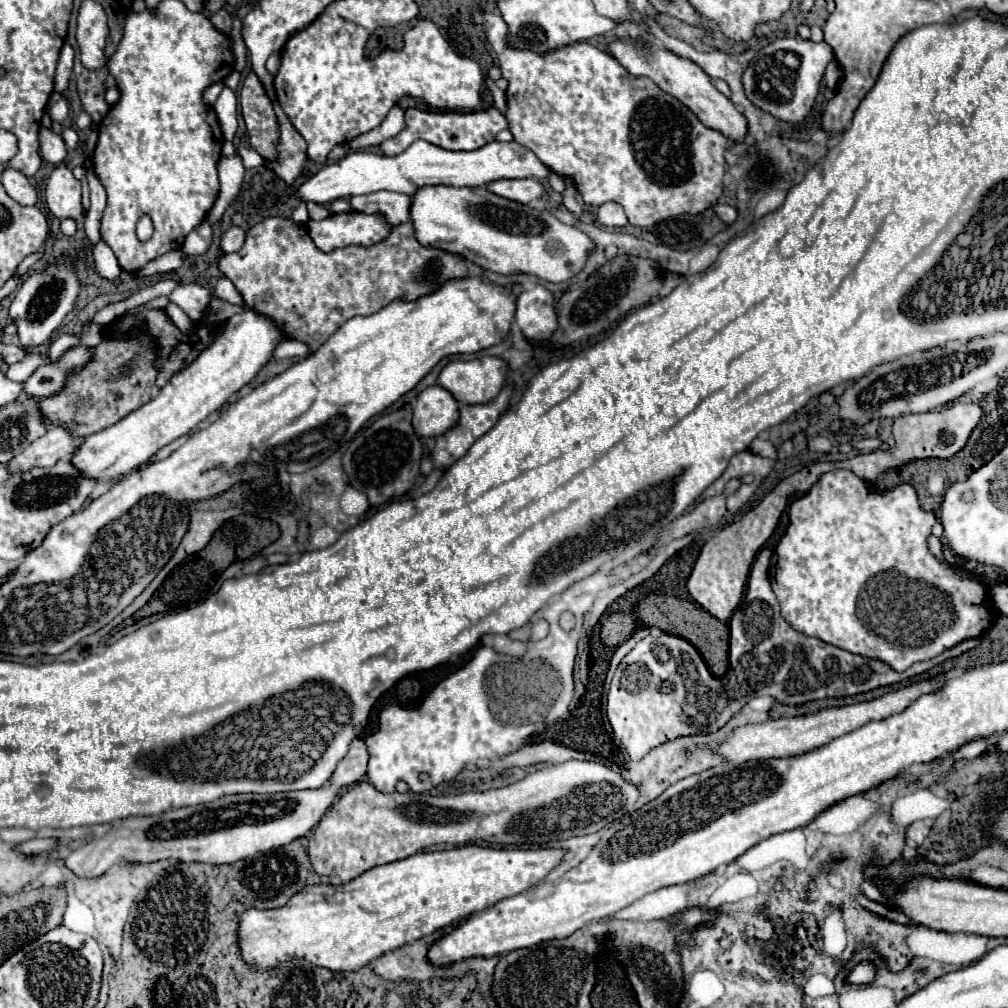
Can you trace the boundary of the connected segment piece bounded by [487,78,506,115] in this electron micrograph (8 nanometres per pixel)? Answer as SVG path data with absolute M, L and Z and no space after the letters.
M487 78L487 88L491 91L494 98L494 106L505 115L506 112L506 95L505 92L502 91L496 84L491 80L491 78Z

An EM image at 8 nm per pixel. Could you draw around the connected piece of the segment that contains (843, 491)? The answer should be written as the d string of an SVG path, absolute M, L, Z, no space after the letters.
M835 470L835 472L823 474L819 478L819 482L803 498L795 500L791 504L787 532L781 538L781 542L777 544L777 548L774 549L771 558L769 579L771 586L773 586L773 592L777 596L777 600L779 600L779 604L781 604L783 620L787 620L787 624L791 624L791 628L795 628L797 632L801 632L805 636L821 638L827 644L833 644L837 648L843 648L847 652L853 652L853 654L859 654L859 656L865 656L865 658L883 660L897 672L907 670L915 662L931 660L931 658L939 656L941 652L953 648L955 644L959 644L963 640L979 638L985 630L989 630L991 622L995 620L991 598L989 598L989 594L985 594L985 588L979 582L961 576L961 572L953 570L945 562L939 562L927 550L927 538L931 536L931 528L933 528L935 522L937 522L935 514L921 510L921 506L917 502L917 494L915 494L913 486L909 486L909 484L899 484L893 490L879 494L879 492L873 490L873 486L869 486L867 482L863 482L861 478L857 478L849 470Z

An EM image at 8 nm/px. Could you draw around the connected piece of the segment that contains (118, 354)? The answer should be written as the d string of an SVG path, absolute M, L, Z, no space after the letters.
M139 330L131 338L105 338L95 348L95 358L67 380L67 386L49 398L41 398L41 410L47 426L69 428L75 436L89 436L125 418L153 398L155 342L149 332Z

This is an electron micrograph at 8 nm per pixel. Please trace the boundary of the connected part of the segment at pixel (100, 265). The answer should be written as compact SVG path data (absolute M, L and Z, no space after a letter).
M101 240L93 246L93 260L95 260L95 272L108 280L119 278L119 264L111 248Z

